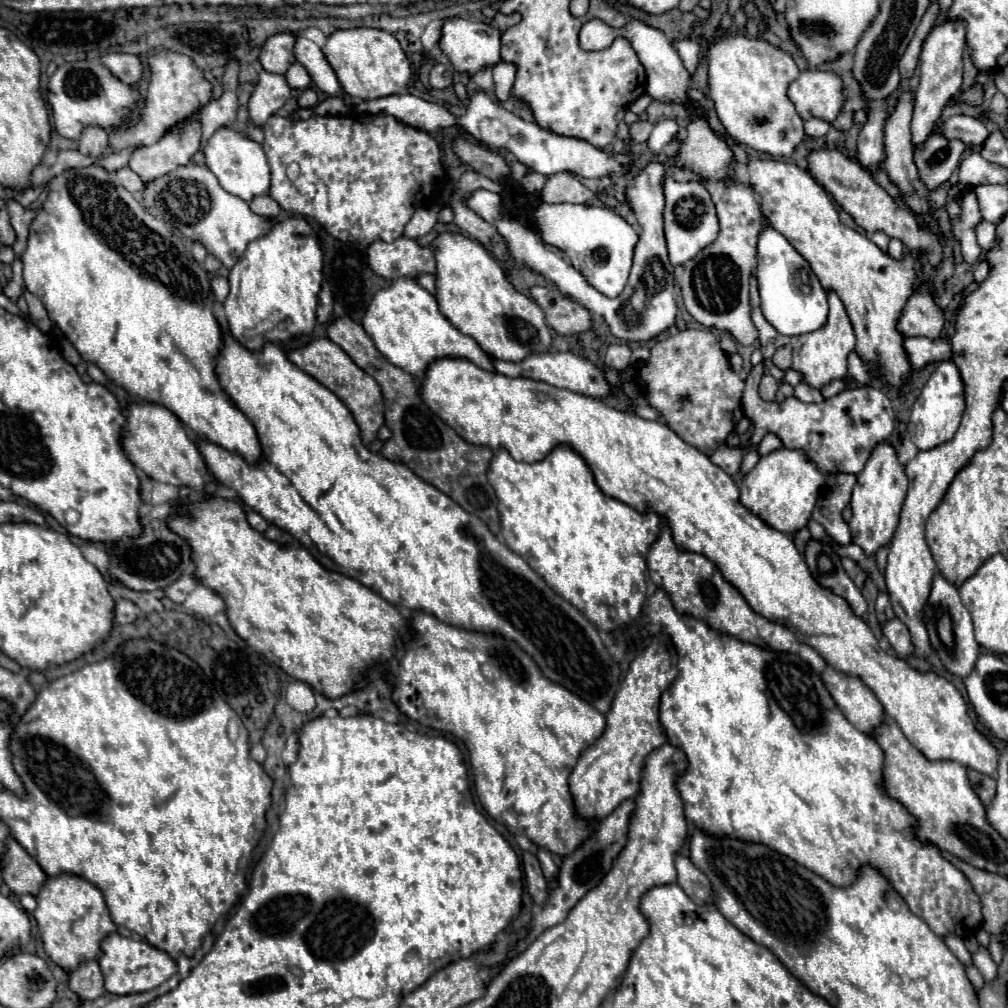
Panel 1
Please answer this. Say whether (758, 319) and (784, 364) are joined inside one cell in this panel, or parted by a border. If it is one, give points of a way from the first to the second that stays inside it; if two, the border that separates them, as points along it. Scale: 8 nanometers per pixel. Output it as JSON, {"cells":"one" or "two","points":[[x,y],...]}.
{"cells":"two","points":[[772,359],[772,356],[774,356],[774,352],[776,352],[778,348],[786,346],[786,344],[790,343]]}

